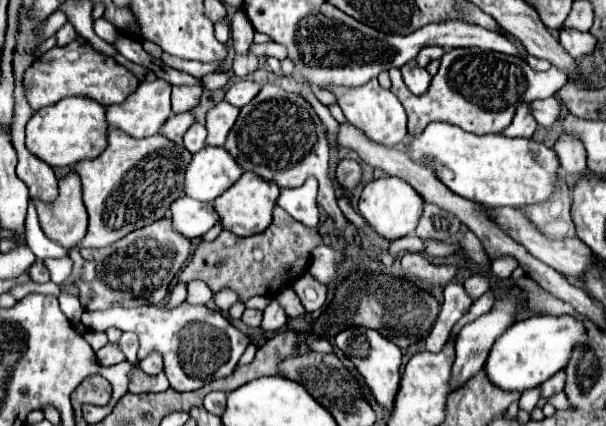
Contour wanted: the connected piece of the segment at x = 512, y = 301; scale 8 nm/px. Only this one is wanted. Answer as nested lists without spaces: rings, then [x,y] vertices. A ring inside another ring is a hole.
[[[509,295],[509,297],[505,297],[505,299],[499,299],[499,301],[495,303],[495,307],[493,307],[491,313],[487,313],[487,315],[475,319],[473,323],[465,325],[465,327],[459,331],[457,345],[455,345],[457,357],[455,357],[455,363],[453,363],[453,369],[451,369],[451,381],[449,381],[449,385],[451,385],[453,389],[463,387],[473,375],[477,375],[477,373],[483,369],[483,363],[485,363],[485,359],[487,359],[487,355],[489,355],[489,351],[491,351],[495,339],[513,323],[513,317],[515,317],[519,305],[521,305],[519,295],[517,295],[517,297]]]

